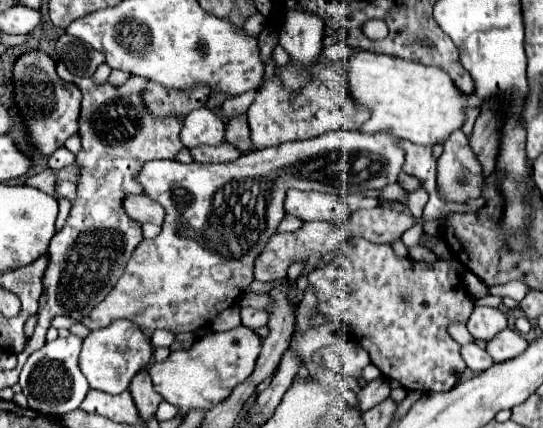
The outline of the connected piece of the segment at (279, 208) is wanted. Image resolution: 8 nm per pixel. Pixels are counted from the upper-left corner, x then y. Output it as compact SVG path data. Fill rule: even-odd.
M336 129L314 139L260 149L248 155L240 155L230 163L184 165L174 159L148 161L142 165L136 179L142 185L142 193L166 209L164 231L154 239L144 239L136 247L136 253L132 253L122 279L108 293L108 297L96 305L92 313L80 323L84 323L88 329L102 329L116 319L128 319L138 325L146 337L152 337L156 329L168 329L172 333L196 331L238 302L244 289L254 281L254 259L262 253L264 245L284 219L284 195L290 187L302 191L316 189L346 197L350 193L382 189L390 183L396 183L402 165L404 151L396 145L396 139L388 131L364 133L350 129Z

